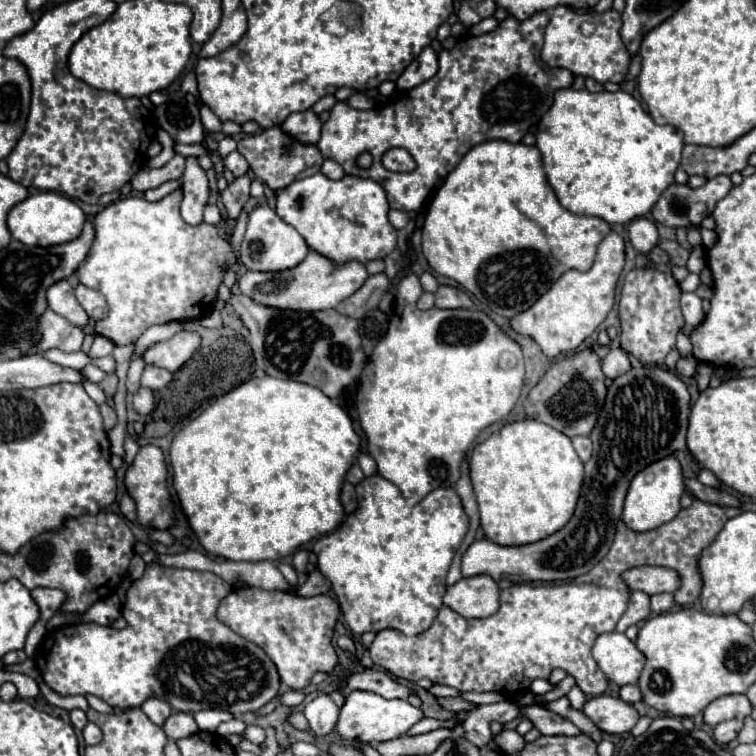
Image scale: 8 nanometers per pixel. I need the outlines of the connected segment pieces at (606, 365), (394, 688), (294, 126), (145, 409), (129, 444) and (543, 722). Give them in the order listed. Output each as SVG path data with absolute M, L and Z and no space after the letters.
M618 347L610 349L608 355L602 359L602 371L604 371L604 375L610 377L610 379L614 379L614 377L618 377L618 375L624 375L628 369L630 369L628 355L626 355L622 349L618 349Z
M364 669L360 673L352 673L346 681L346 687L340 689L340 693L346 697L352 691L370 691L382 695L384 699L408 699L410 695L406 687L398 685L388 673L378 669Z
M304 111L304 113L292 113L292 117L288 117L282 123L284 133L288 133L290 137L296 137L296 141L304 143L304 145L316 145L320 139L320 119L318 115L314 115L312 111Z
M140 387L138 393L134 395L134 409L136 409L140 415L148 415L148 413L154 409L154 393L152 393L150 389Z
M126 437L126 443L124 443L124 449L126 449L126 457L124 457L124 461L126 461L126 465L132 465L136 453L138 453L138 447L140 447L140 443L138 443L136 439Z
M516 701L516 705L520 705L520 717L532 721L532 725L542 735L578 735L580 733L580 729L574 727L570 721L562 719L560 715L556 715L540 705L524 705L520 701Z

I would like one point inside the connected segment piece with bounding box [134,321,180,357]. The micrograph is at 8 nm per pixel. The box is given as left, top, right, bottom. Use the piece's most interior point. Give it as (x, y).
(156, 333)

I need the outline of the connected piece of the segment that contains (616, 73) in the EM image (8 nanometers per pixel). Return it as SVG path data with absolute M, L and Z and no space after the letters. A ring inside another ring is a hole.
M556 7L552 11L550 23L546 27L544 33L544 47L542 47L542 61L550 67L564 67L574 75L582 75L582 77L592 77L598 83L622 83L624 75L628 73L628 65L630 65L630 55L620 39L620 13L616 13L614 9L606 11L606 13L586 13L586 15L578 15L574 9L570 7ZM584 21L590 21L596 25L596 31L592 35L582 35L580 33L580 25Z

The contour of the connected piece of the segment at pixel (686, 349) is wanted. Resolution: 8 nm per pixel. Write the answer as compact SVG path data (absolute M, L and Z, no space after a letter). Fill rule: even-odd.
M679 331L677 334L676 348L682 357L692 354L691 341L682 331Z

